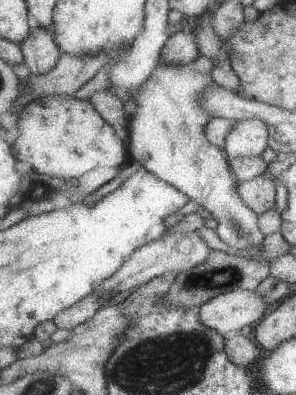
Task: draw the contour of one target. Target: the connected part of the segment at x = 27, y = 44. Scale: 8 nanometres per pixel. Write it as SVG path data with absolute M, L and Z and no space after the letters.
M42 27L30 29L28 39L21 43L25 64L30 73L42 75L52 71L60 61L61 51L55 42L55 35L52 30L46 31Z

